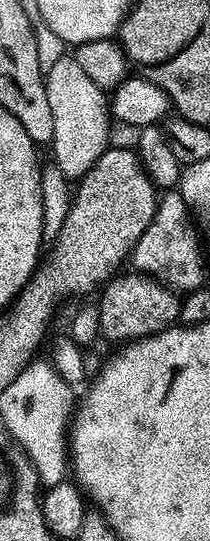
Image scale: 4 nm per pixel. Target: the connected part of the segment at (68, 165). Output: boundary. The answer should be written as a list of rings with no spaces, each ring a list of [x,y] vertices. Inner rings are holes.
[[[76,57],[57,59],[50,67],[48,64],[44,76],[51,118],[55,120],[51,159],[68,179],[79,181],[110,146],[111,103],[106,92],[101,91],[91,77],[87,77]]]

